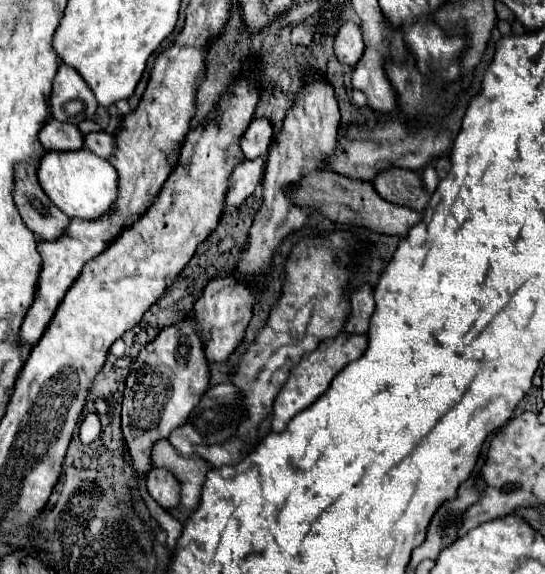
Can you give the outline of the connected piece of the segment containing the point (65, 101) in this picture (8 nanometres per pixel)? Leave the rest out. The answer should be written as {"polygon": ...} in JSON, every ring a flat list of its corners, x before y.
{"polygon":[[61,64,53,82,51,116,61,122,79,124,89,120,97,110,97,100,93,90,87,86,83,76,69,64]]}

